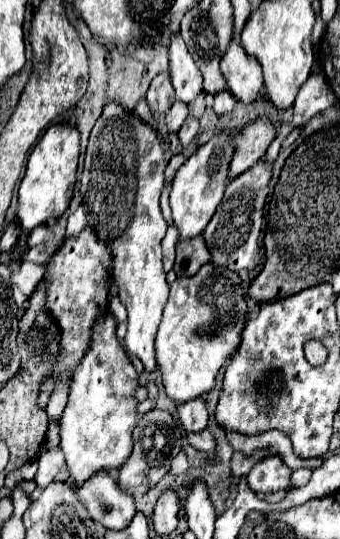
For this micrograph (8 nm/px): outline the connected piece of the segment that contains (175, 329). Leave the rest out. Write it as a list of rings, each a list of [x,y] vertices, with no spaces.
[[[205,263],[195,275],[179,277],[171,285],[163,321],[155,335],[157,365],[169,399],[185,403],[207,393],[223,363],[235,353],[245,325],[245,287],[235,271]]]

